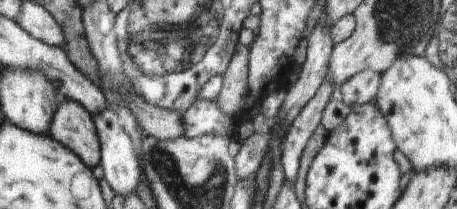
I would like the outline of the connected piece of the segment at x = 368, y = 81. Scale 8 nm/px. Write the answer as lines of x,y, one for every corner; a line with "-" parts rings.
362,70
352,75
340,85
342,101
352,107
373,102
380,87
380,77
382,74
374,70

